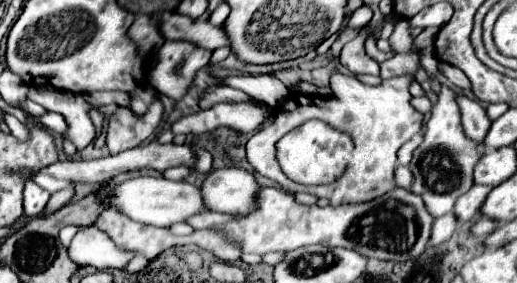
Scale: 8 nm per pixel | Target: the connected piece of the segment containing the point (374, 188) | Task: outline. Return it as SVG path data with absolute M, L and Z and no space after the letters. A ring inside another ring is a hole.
M336 73L330 79L330 87L334 93L332 99L326 99L320 95L292 95L292 97L284 99L282 105L274 111L274 121L268 127L262 127L258 133L254 133L252 139L246 143L246 159L254 167L256 173L276 181L282 189L286 189L290 193L302 191L302 193L310 193L316 197L326 197L332 207L364 203L364 201L382 197L392 187L396 187L394 171L396 171L398 149L408 139L418 135L424 125L424 115L418 113L410 103L412 95L410 95L408 87L414 81L416 81L416 77L412 73L406 73L406 75L382 81L378 87L372 87L372 85L364 85L356 77L346 77L346 75ZM308 119L326 121L328 125L352 135L352 141L356 145L356 157L354 157L352 165L344 171L344 175L338 181L334 181L330 185L316 185L316 187L298 185L282 173L282 169L274 157L276 141Z

